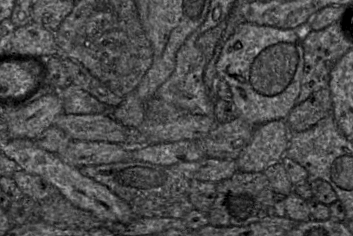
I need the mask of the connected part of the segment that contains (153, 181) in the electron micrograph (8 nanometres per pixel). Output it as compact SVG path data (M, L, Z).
M128 159L126 161L97 166L80 167L80 172L108 187L125 201L136 217L183 219L193 208L189 199L189 182L170 167Z

